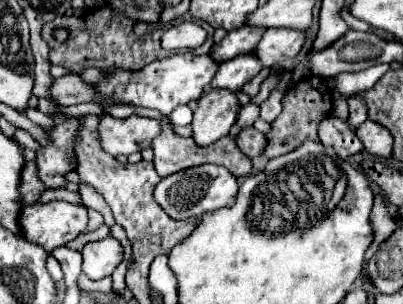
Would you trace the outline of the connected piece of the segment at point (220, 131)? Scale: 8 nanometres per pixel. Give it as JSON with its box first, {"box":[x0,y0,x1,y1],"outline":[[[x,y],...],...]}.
{"box":[192,89,238,147],"outline":[[[212,89],[202,95],[192,121],[192,139],[200,147],[208,147],[230,133],[238,117],[238,99],[226,89]]]}

